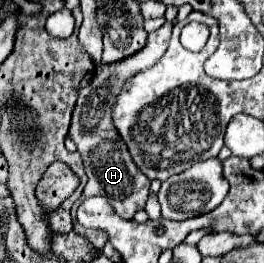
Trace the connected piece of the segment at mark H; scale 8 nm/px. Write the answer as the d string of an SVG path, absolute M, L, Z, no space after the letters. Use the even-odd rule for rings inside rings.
M166 21L160 29L148 33L148 43L142 51L138 51L132 57L126 57L118 63L102 67L100 71L94 73L92 81L80 91L78 103L74 107L74 119L72 119L72 125L70 125L70 137L78 145L78 153L84 159L84 169L86 169L86 175L88 175L88 183L84 187L82 197L72 205L72 215L76 215L78 205L86 197L94 197L94 195L106 197L112 203L114 211L124 219L132 219L138 209L144 209L144 203L150 195L150 181L142 175L142 171L138 171L138 167L134 165L122 137L114 129L112 105L114 105L114 99L120 93L122 85L126 83L126 79L130 79L132 75L148 69L150 65L154 65L166 53L170 33L172 33L172 23Z

